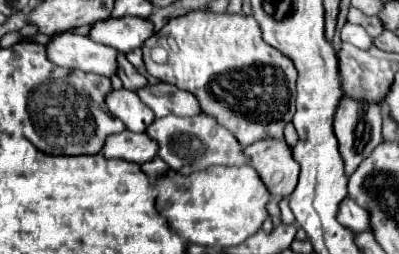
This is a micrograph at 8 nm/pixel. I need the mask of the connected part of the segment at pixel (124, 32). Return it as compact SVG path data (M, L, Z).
M121 17L97 21L91 27L89 37L97 43L109 45L121 53L129 53L141 47L155 33L155 25L143 17Z

